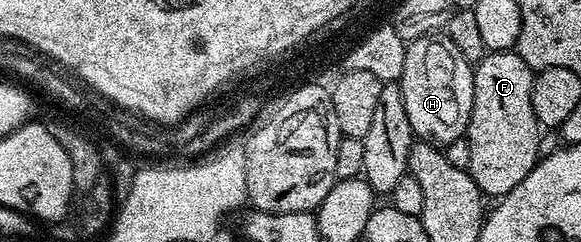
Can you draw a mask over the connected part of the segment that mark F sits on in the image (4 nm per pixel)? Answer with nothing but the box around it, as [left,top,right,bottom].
[464,50,540,199]

